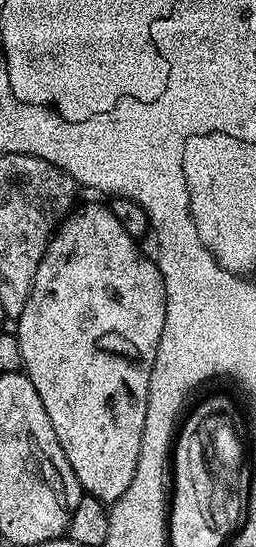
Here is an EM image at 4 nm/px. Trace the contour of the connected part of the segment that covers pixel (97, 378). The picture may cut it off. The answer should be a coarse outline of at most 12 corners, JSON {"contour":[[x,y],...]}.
{"contour":[[113,207],[50,237],[22,366],[83,493],[132,486],[166,287]]}

